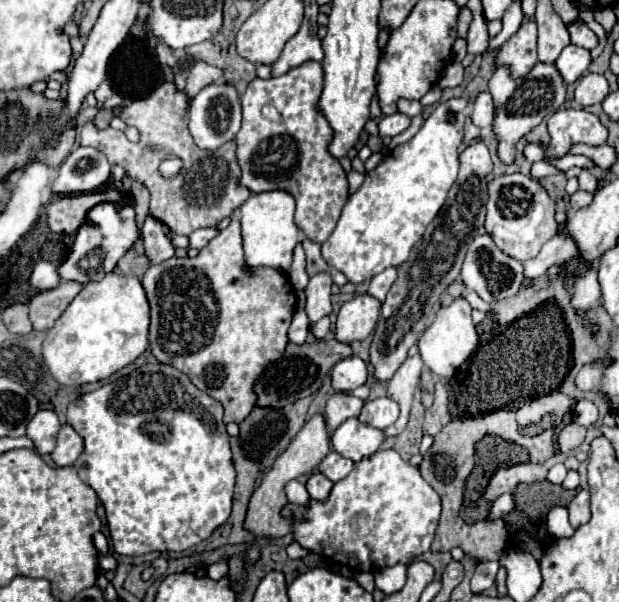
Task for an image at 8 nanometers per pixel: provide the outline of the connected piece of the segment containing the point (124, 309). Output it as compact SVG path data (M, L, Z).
M109 273L99 283L87 283L65 313L47 331L43 361L61 385L85 385L107 379L133 363L147 347L149 303L141 281L123 273Z

